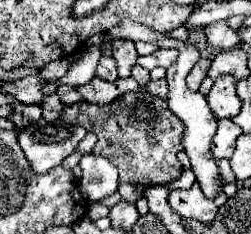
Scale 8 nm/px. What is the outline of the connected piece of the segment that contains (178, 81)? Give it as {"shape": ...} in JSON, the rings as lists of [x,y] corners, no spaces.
{"shape":[[[124,19],[120,25],[112,27],[108,31],[108,35],[112,35],[114,39],[118,37],[126,37],[126,39],[132,39],[132,41],[156,41],[160,43],[160,47],[168,47],[168,49],[178,49],[180,55],[178,55],[178,61],[168,69],[166,73],[166,81],[168,81],[168,107],[170,111],[184,123],[184,135],[182,135],[182,145],[184,145],[184,151],[188,153],[190,157],[190,163],[192,163],[192,171],[196,175],[196,181],[202,189],[202,193],[208,197],[208,199],[216,199],[218,193],[222,191],[222,185],[218,183],[218,177],[220,177],[220,171],[218,171],[218,165],[212,157],[212,151],[210,151],[210,143],[212,143],[212,137],[216,135],[216,129],[218,129],[218,121],[216,117],[210,113],[210,107],[206,103],[206,97],[200,95],[198,91],[190,91],[184,77],[188,75],[188,71],[198,63],[200,59],[200,51],[184,41],[178,41],[178,39],[170,39],[166,37],[164,33],[156,33],[148,27],[142,27],[142,23],[138,21],[132,21],[132,19]]]}

